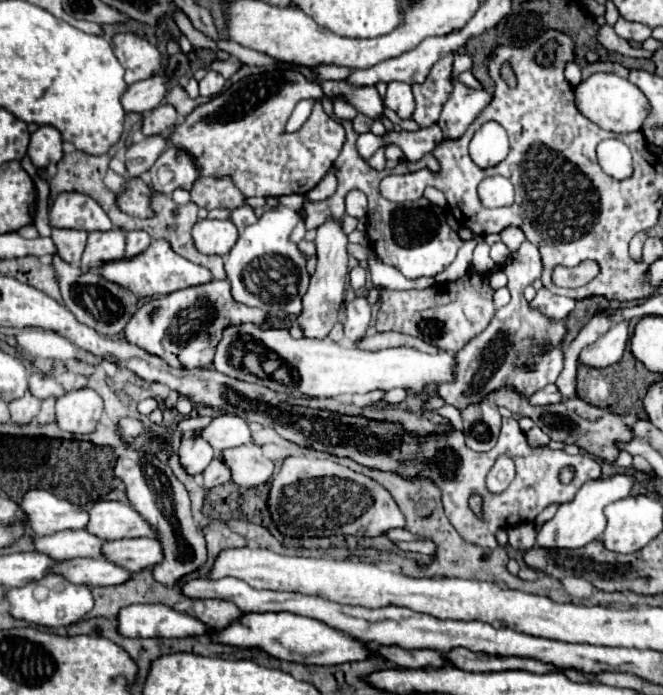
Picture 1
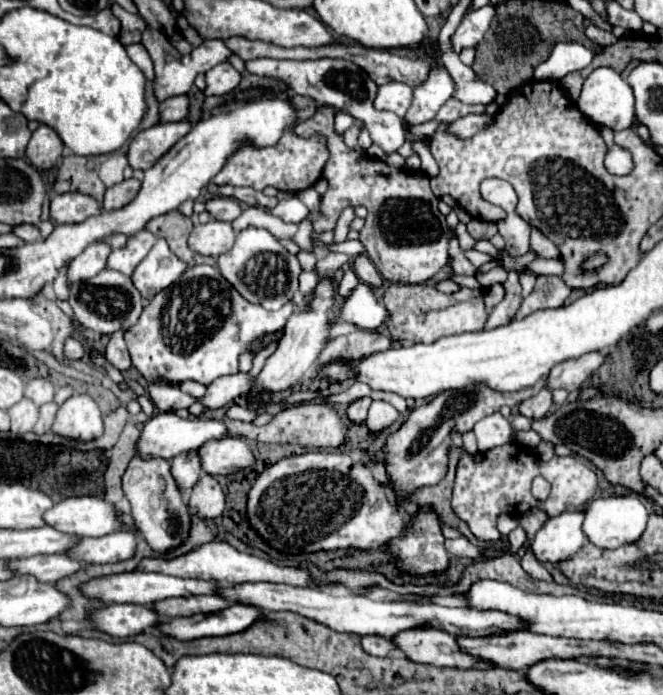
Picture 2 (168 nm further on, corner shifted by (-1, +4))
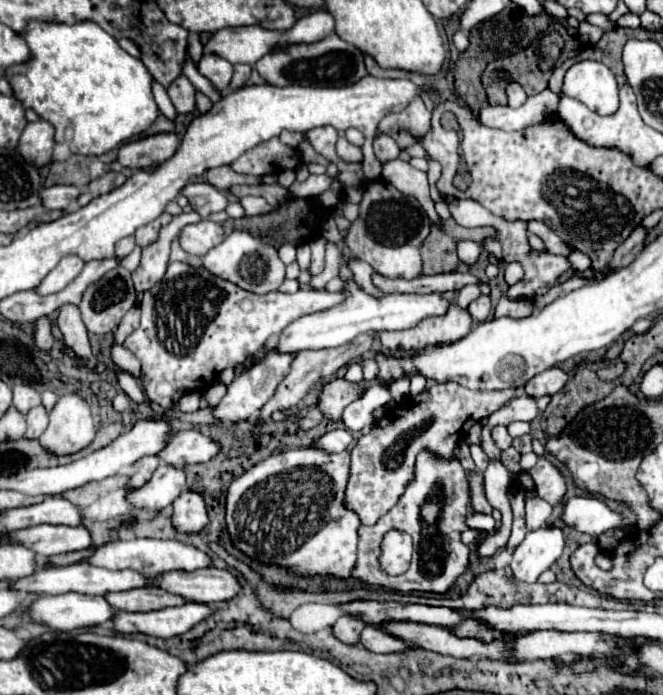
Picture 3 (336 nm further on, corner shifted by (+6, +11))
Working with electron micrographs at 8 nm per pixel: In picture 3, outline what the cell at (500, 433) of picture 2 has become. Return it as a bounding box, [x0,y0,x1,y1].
[492,426,512,450]

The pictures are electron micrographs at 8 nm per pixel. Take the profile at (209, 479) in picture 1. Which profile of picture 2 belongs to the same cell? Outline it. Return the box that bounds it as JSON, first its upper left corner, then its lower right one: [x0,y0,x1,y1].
[189,473,225,519]

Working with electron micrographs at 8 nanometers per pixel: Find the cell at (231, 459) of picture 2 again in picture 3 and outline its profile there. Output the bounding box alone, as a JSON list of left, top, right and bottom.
[158,430,218,468]

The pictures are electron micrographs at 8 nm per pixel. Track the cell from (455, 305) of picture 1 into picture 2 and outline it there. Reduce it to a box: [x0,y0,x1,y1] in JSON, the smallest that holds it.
[383,283,489,343]

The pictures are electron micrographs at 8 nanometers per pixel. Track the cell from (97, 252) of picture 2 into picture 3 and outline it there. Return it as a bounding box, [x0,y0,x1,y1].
[36,256,84,296]

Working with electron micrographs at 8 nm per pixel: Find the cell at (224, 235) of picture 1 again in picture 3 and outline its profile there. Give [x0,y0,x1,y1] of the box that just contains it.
[180,220,224,256]

